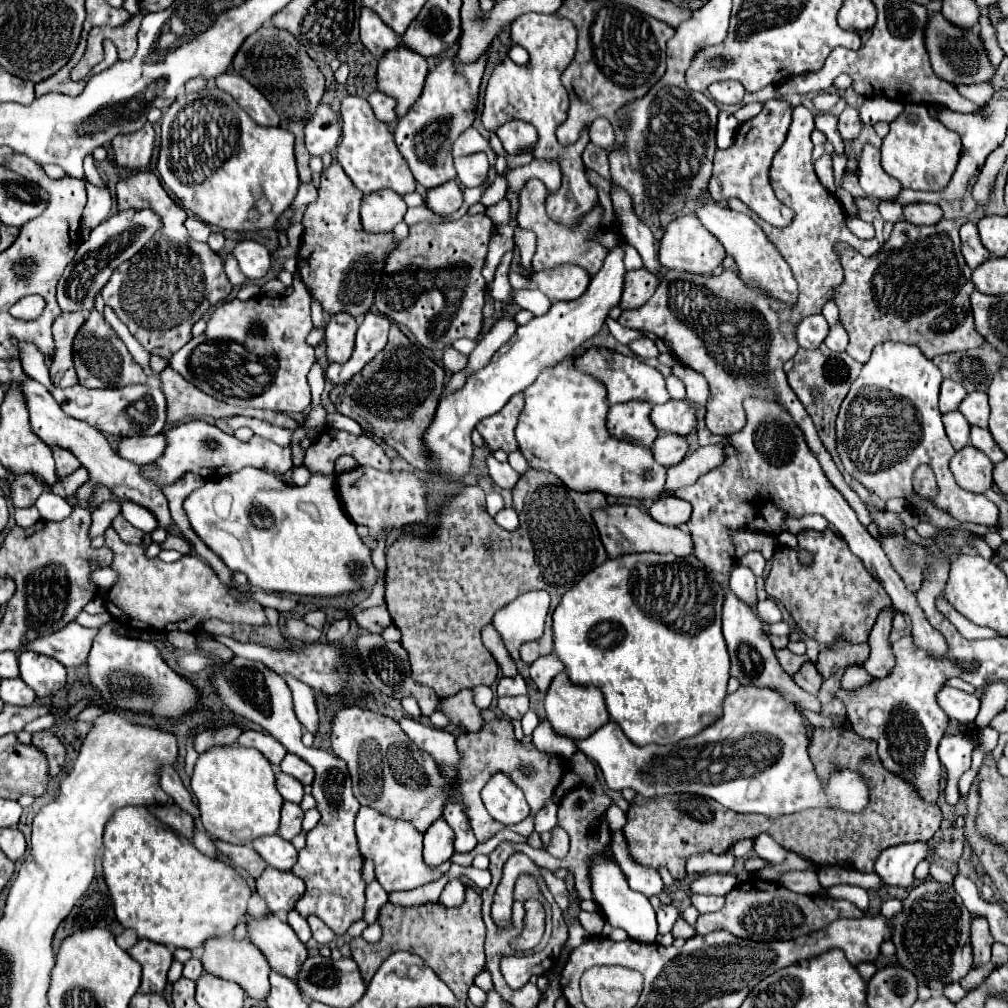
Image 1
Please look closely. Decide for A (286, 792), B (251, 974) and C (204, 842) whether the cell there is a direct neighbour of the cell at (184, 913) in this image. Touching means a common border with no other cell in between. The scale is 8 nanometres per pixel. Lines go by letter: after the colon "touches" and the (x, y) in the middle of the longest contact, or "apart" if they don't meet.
A: apart
B: touches (214, 937)
C: touches (204, 853)

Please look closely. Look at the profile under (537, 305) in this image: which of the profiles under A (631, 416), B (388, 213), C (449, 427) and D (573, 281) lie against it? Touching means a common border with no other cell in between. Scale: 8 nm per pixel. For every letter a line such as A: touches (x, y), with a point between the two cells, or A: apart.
A: apart
B: apart
C: touches (545, 313)
D: touches (535, 289)

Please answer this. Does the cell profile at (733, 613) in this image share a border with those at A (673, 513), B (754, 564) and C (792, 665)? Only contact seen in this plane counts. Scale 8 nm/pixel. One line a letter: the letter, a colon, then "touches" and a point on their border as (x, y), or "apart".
A: apart
B: apart
C: touches (780, 665)

